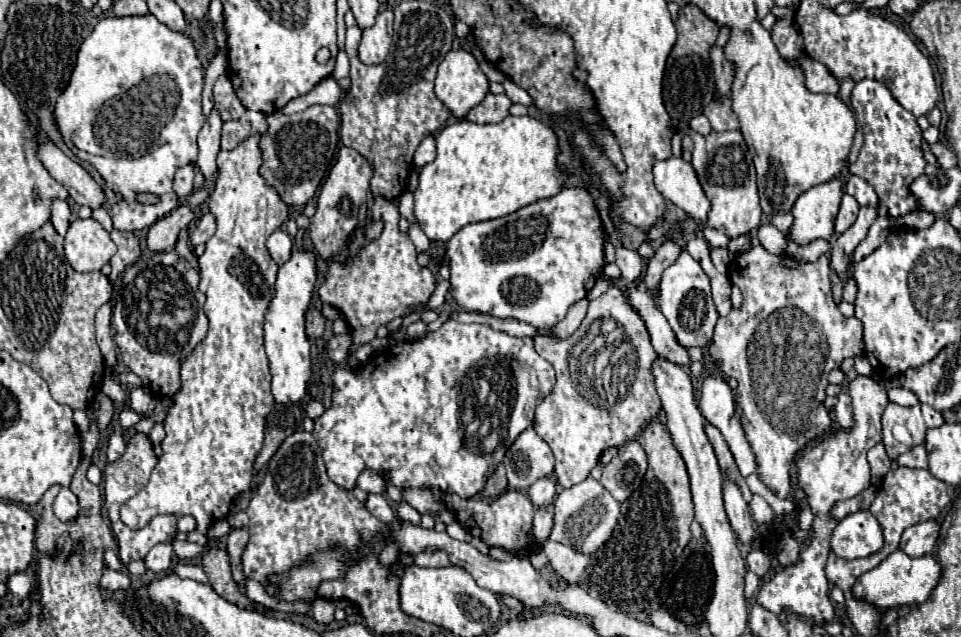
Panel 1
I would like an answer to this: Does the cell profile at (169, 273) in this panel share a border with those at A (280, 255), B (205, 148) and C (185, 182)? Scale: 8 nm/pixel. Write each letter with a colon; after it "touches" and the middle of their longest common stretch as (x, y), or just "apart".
A: apart
B: apart
C: apart

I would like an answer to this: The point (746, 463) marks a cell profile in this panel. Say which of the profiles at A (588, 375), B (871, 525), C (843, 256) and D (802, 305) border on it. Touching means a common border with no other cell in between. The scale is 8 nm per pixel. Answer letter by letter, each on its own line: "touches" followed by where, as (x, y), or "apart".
A: apart
B: apart
C: apart
D: touches (744, 433)

